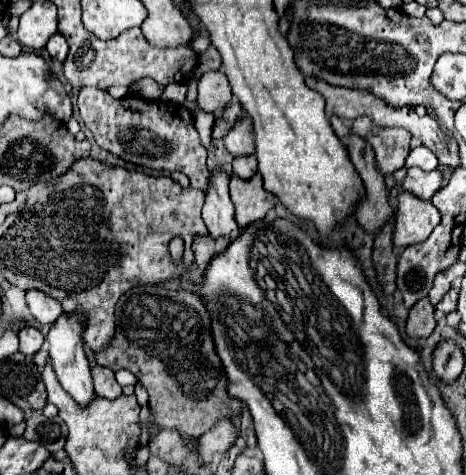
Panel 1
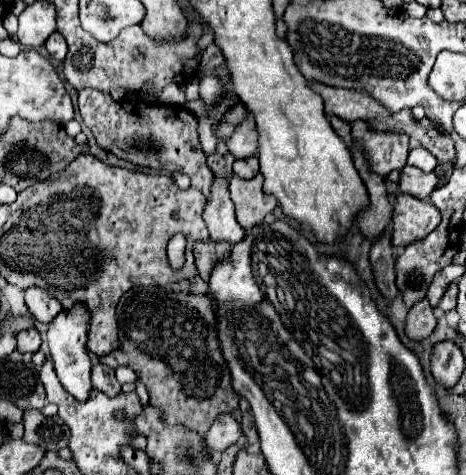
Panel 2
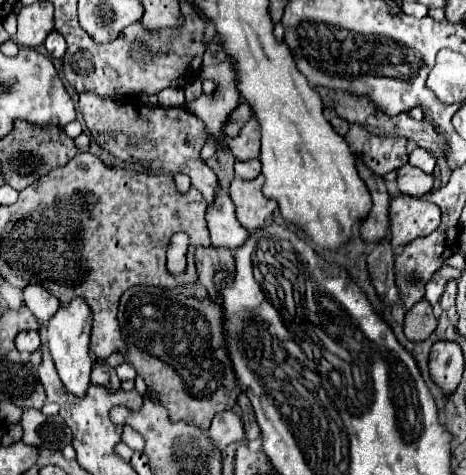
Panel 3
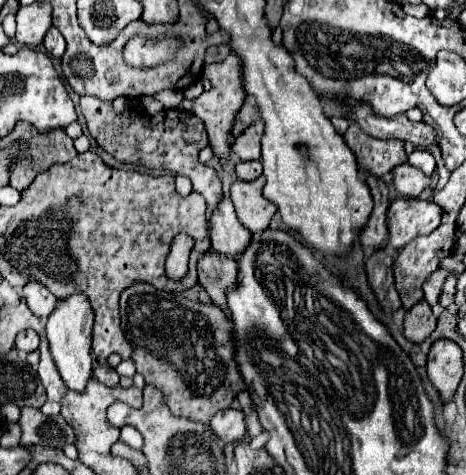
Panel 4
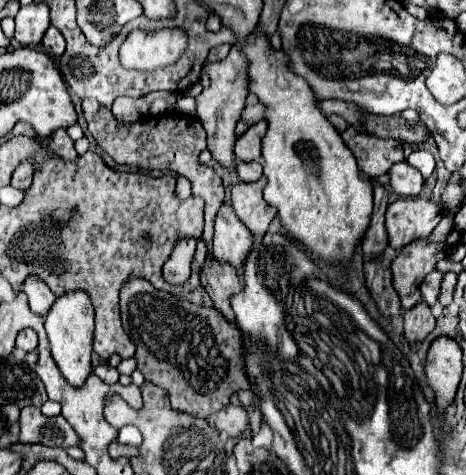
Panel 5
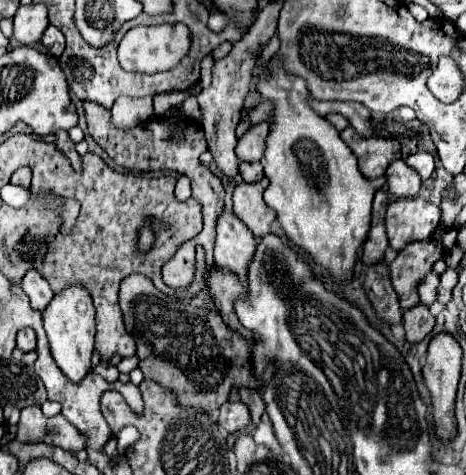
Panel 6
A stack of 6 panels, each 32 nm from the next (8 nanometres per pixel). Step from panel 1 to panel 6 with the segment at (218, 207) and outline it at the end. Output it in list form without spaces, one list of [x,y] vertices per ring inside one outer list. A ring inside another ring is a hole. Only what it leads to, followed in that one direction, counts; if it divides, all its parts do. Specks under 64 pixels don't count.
[[[224,212],[218,218],[216,226],[216,246],[214,246],[214,260],[220,268],[232,268],[240,282],[248,286],[248,264],[256,254],[256,238],[246,228],[242,220],[234,214]]]

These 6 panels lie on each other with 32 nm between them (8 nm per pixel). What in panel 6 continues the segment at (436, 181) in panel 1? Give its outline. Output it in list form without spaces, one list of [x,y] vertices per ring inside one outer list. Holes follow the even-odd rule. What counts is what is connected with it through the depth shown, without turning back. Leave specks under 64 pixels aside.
[[[394,160],[386,168],[386,182],[388,182],[388,192],[396,198],[408,198],[416,196],[420,190],[420,176],[412,172],[410,166],[406,166],[404,160]]]

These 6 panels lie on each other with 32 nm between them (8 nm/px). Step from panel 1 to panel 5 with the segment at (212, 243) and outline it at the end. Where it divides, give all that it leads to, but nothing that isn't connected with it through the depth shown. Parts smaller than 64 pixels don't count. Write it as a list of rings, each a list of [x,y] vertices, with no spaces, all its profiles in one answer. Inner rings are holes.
[[[206,260],[202,268],[202,286],[208,290],[214,308],[222,312],[222,316],[236,326],[236,316],[232,316],[230,298],[240,292],[244,286],[240,276],[230,264],[220,264],[216,260]]]

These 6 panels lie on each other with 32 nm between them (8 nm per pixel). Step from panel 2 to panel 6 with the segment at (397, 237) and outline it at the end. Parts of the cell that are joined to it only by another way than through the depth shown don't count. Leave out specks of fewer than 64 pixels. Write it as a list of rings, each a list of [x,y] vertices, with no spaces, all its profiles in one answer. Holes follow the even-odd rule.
[[[418,196],[398,198],[386,212],[386,234],[394,250],[402,250],[414,240],[430,238],[440,220],[440,208]]]

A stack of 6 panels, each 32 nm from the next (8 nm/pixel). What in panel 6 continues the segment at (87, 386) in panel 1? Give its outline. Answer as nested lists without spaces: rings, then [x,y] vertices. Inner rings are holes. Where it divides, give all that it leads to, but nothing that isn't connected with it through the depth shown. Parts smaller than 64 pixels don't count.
[[[72,284],[72,286],[66,286],[64,290],[56,292],[48,304],[48,310],[44,310],[44,330],[48,334],[50,352],[58,364],[58,368],[72,382],[80,382],[90,370],[90,360],[94,354],[94,334],[96,334],[94,304],[92,304],[88,290],[80,284]]]

